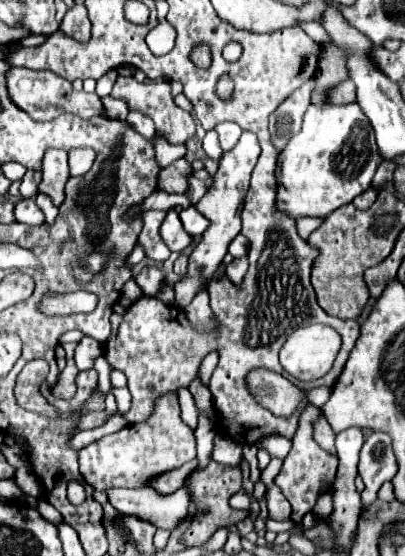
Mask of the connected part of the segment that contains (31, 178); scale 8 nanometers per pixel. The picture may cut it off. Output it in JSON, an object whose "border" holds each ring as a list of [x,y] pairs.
{"border":[[[26,171],[24,179],[22,179],[22,183],[20,183],[20,193],[22,193],[22,197],[34,197],[40,179],[42,179],[42,173],[40,173],[40,171]]]}

